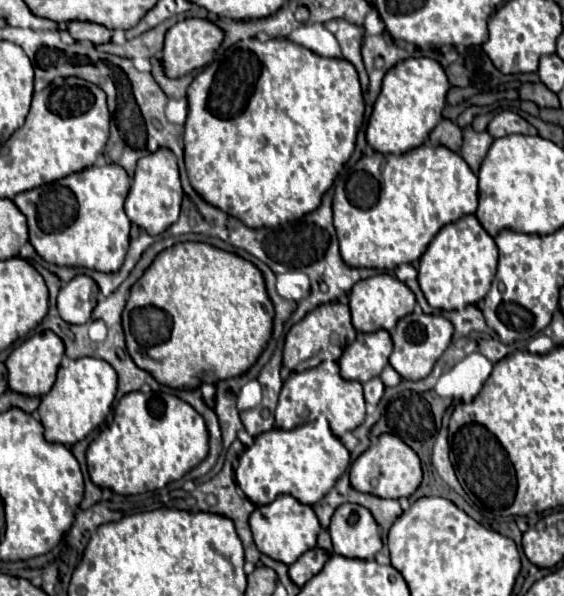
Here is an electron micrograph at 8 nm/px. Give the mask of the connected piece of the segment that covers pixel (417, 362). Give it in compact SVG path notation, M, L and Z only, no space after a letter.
M407 314L395 330L391 332L393 340L393 352L389 356L389 364L395 368L395 372L403 380L423 380L433 370L439 356L445 352L453 336L453 324L445 320L443 316L431 316L431 314Z

